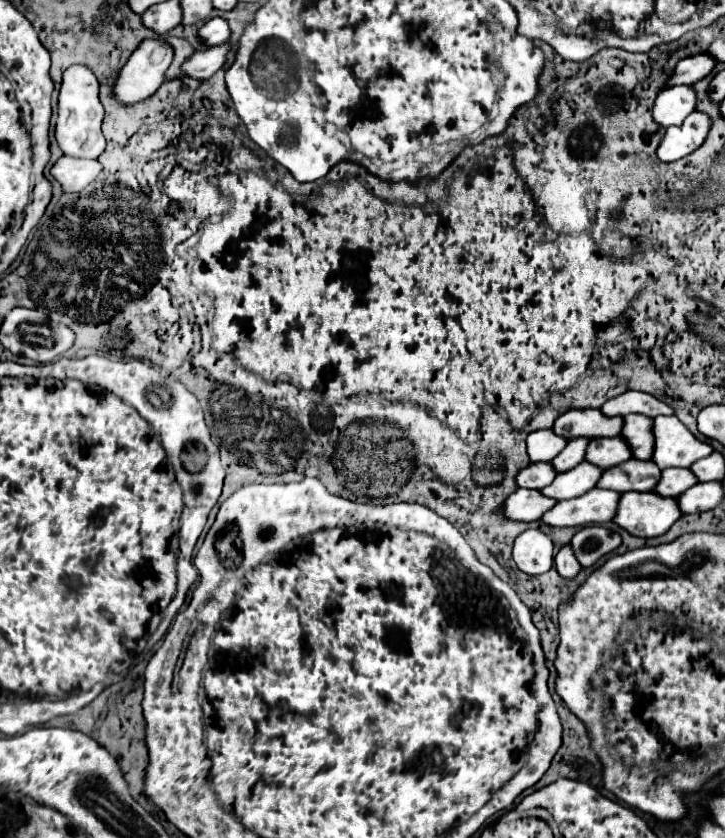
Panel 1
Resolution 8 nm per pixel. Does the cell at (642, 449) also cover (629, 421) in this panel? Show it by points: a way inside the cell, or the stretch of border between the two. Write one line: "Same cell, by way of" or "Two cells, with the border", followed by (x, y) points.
Same cell, by way of (645, 448)

